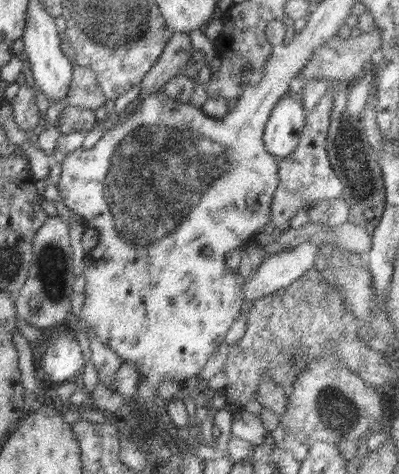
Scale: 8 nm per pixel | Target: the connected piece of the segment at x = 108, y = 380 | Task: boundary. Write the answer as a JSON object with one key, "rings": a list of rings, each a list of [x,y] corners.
{"rings":[[[87,331],[90,341],[91,361],[97,370],[98,381],[108,386],[112,384],[115,373],[118,372],[123,359],[108,345],[105,345],[92,331]]]}

